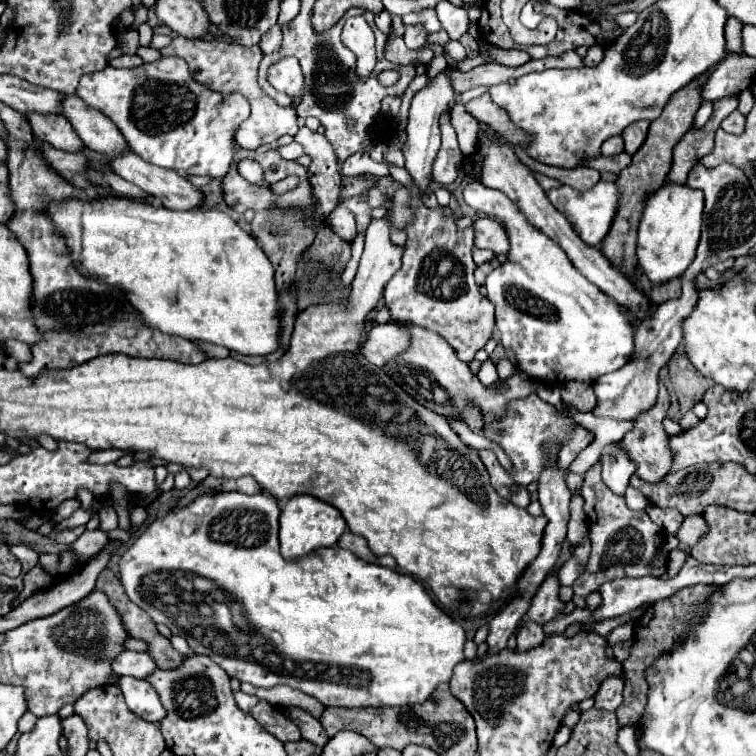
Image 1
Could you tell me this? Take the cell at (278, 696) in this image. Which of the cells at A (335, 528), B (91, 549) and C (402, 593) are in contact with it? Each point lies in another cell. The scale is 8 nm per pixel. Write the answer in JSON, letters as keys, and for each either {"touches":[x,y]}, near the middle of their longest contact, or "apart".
{"A":"apart","B":"apart","C":{"touches":[289,687]}}

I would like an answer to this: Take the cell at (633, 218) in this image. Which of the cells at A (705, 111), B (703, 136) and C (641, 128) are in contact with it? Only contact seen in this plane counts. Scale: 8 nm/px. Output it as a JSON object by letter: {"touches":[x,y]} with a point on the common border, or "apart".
{"A":{"touches":[695,114]},"B":{"touches":[672,155]},"C":{"touches":[645,138]}}

